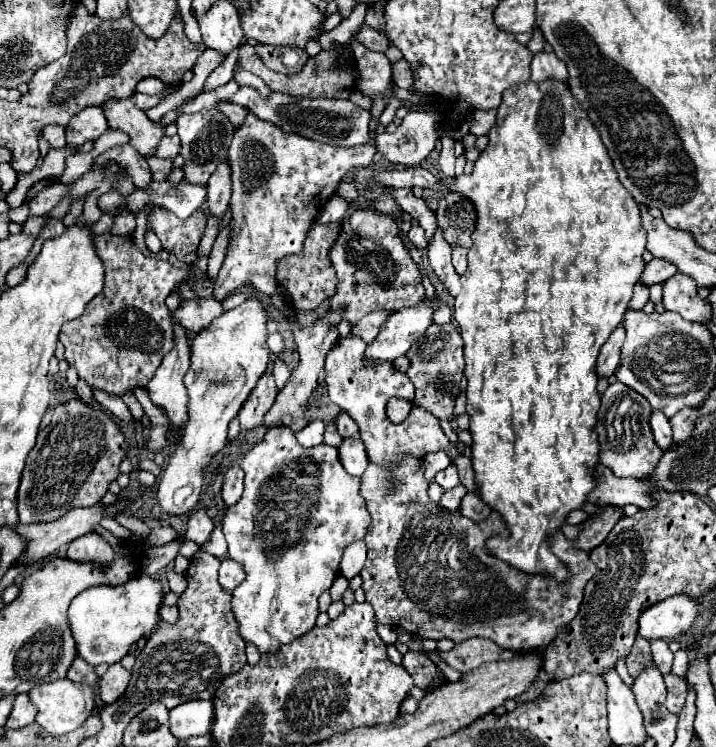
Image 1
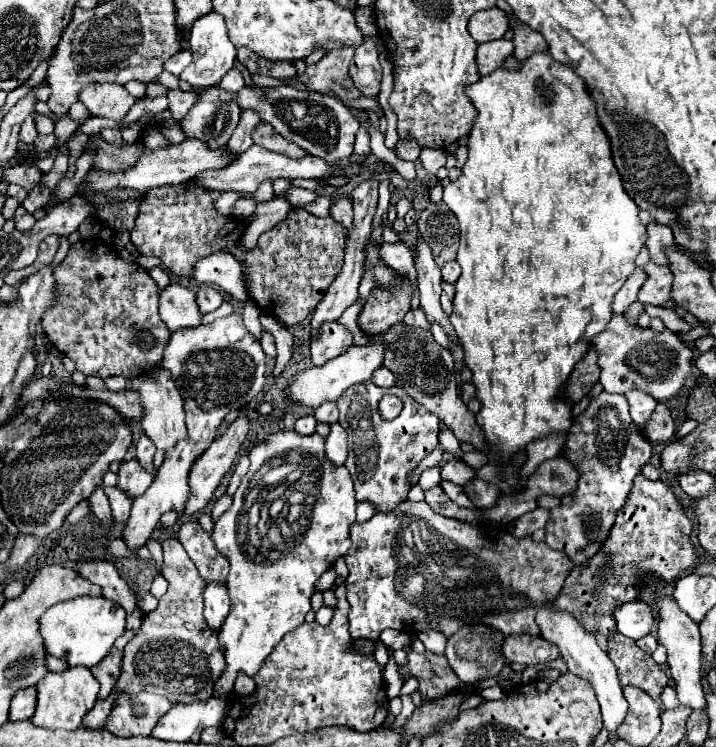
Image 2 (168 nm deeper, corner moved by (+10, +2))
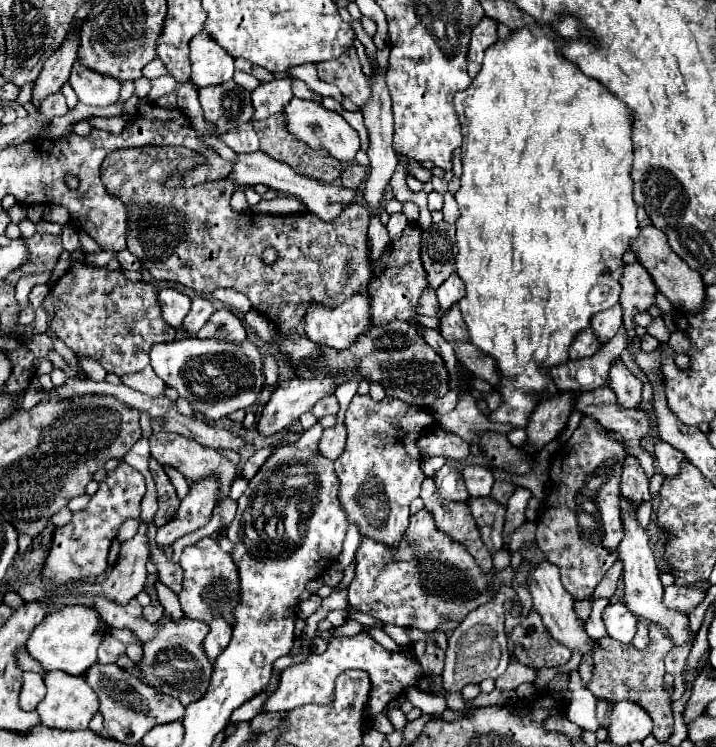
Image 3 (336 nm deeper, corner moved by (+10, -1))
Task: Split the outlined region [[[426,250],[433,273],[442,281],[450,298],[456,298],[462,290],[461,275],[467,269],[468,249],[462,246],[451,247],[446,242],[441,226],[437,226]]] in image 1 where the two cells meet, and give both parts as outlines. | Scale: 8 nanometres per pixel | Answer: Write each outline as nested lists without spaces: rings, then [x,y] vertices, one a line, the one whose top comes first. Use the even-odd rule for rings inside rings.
[[[441,226],[435,227],[426,250],[433,273],[442,281],[450,298],[456,298],[462,290],[461,275],[457,274],[451,262],[452,247],[446,242]]]
[[[453,246],[451,253],[451,262],[457,274],[462,275],[467,269],[467,252],[468,249],[462,246]]]

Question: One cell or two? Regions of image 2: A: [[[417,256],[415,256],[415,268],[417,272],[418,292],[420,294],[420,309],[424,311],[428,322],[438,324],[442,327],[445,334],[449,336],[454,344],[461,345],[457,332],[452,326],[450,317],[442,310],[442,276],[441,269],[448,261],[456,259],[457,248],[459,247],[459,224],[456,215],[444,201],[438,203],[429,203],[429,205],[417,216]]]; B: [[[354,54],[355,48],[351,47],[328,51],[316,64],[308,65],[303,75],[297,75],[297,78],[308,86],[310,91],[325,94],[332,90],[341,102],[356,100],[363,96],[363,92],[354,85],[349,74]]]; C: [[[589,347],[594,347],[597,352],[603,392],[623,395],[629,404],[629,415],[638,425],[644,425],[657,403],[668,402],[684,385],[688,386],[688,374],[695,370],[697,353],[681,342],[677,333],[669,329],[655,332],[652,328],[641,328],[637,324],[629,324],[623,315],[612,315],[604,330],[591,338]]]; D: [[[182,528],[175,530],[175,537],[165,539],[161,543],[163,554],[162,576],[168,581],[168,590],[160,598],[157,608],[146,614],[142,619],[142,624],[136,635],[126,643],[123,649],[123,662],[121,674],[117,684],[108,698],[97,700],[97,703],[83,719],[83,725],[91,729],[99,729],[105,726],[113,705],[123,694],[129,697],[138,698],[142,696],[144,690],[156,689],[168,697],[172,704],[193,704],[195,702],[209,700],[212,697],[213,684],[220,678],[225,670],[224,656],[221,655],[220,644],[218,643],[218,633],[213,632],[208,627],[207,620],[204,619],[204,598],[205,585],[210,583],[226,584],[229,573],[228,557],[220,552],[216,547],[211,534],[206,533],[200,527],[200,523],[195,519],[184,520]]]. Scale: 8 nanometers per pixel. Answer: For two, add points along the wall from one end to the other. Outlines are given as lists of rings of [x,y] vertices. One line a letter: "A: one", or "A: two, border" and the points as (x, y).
A: two, border (419, 234), (431, 250), (432, 259), (435, 264), (441, 268)
B: one
C: two, border (622, 394), (632, 388), (639, 388), (649, 393), (657, 402)
D: two, border (175, 536), (188, 558), (195, 565), (197, 573), (205, 584)

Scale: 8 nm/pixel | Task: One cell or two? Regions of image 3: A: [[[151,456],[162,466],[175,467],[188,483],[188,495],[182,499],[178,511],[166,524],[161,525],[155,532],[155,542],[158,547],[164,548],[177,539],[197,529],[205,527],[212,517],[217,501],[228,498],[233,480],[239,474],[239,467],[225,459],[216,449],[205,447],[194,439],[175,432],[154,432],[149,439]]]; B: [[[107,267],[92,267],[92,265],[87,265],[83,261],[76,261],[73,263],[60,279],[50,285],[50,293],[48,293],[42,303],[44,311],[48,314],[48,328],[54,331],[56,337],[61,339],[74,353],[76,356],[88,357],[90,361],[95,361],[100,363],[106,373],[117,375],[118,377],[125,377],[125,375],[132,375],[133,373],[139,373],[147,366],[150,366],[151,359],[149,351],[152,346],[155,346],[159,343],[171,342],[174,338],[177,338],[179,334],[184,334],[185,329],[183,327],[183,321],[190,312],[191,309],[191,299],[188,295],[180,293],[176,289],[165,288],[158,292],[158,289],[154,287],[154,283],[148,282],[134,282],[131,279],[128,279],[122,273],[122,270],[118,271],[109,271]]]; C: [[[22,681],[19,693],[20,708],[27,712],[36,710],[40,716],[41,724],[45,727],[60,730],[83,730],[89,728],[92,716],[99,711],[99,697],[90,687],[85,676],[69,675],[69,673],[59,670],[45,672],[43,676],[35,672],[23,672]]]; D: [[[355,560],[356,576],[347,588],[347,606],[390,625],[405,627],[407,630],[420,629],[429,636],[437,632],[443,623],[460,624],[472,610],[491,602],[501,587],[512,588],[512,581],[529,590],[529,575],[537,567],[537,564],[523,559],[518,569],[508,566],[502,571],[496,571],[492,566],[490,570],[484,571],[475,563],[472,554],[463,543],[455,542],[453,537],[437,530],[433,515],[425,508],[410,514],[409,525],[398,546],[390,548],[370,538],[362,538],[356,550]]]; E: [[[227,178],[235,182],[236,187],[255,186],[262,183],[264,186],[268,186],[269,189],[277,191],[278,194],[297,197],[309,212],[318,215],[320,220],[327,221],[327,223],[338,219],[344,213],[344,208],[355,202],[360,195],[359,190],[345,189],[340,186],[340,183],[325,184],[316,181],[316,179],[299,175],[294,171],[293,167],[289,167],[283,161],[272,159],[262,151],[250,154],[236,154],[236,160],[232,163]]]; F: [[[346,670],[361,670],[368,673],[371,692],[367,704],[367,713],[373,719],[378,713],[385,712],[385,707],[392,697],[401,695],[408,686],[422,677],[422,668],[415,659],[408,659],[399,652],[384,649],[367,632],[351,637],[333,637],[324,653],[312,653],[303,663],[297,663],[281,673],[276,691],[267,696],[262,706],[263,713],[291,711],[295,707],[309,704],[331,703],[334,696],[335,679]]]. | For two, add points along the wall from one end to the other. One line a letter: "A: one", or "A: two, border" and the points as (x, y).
A: two, border (189, 482), (213, 475), (219, 483), (219, 490), (216, 494), (218, 500)
B: two, border (159, 292), (157, 294), (157, 303), (160, 307), (161, 316), (178, 334)
C: two, border (43, 676), (42, 680), (46, 691), (35, 706), (36, 709)
D: one
E: one
F: one

